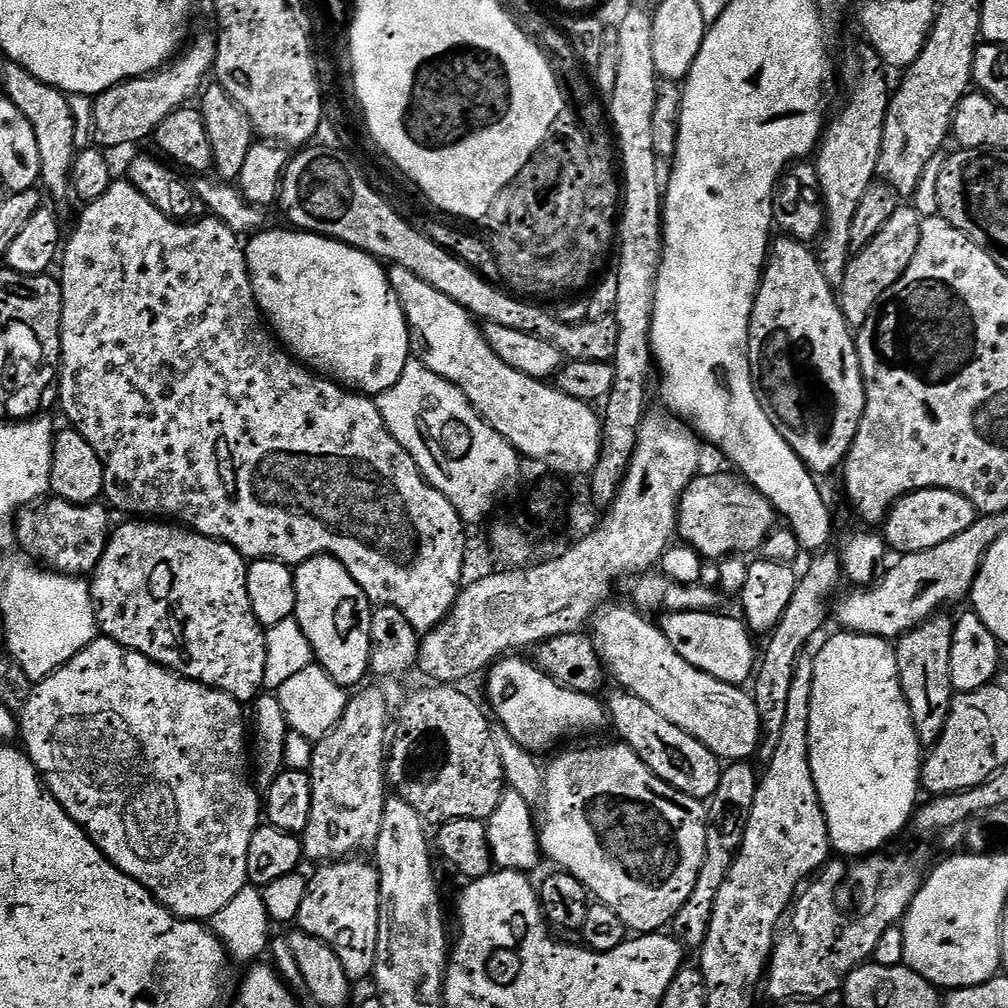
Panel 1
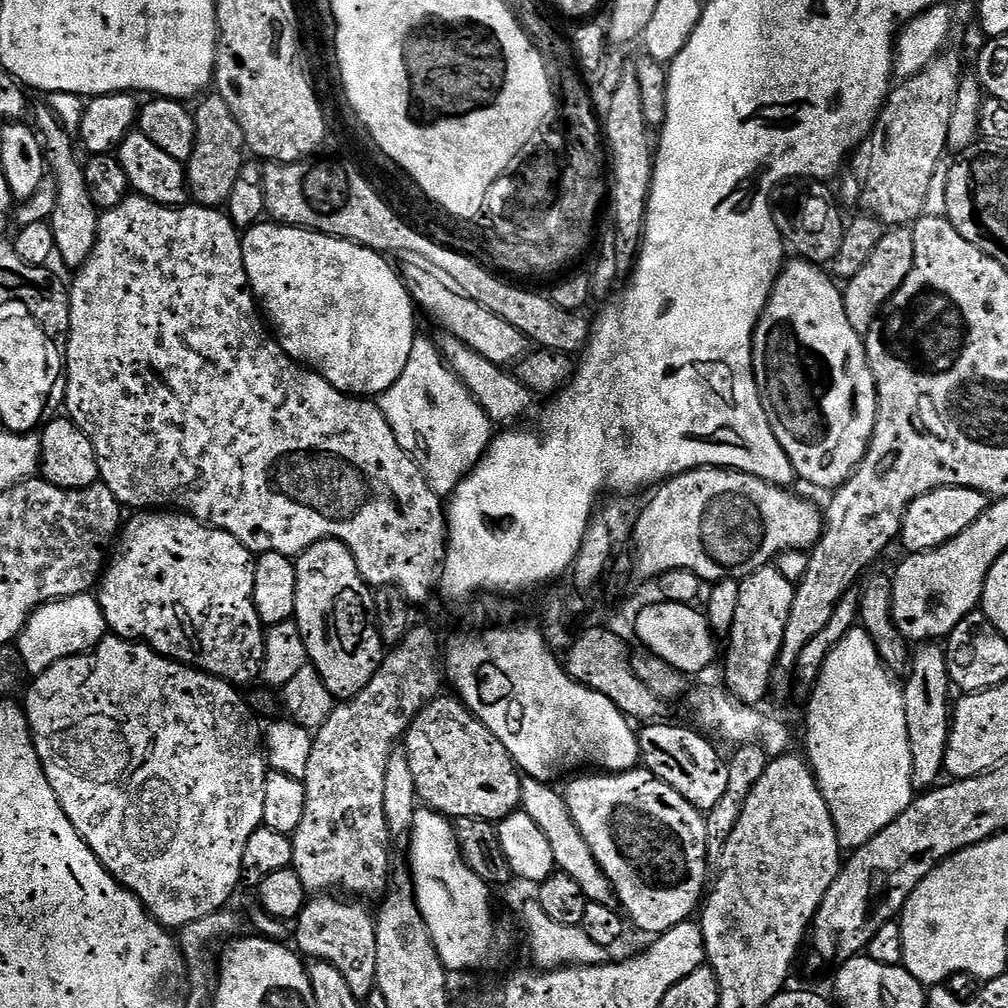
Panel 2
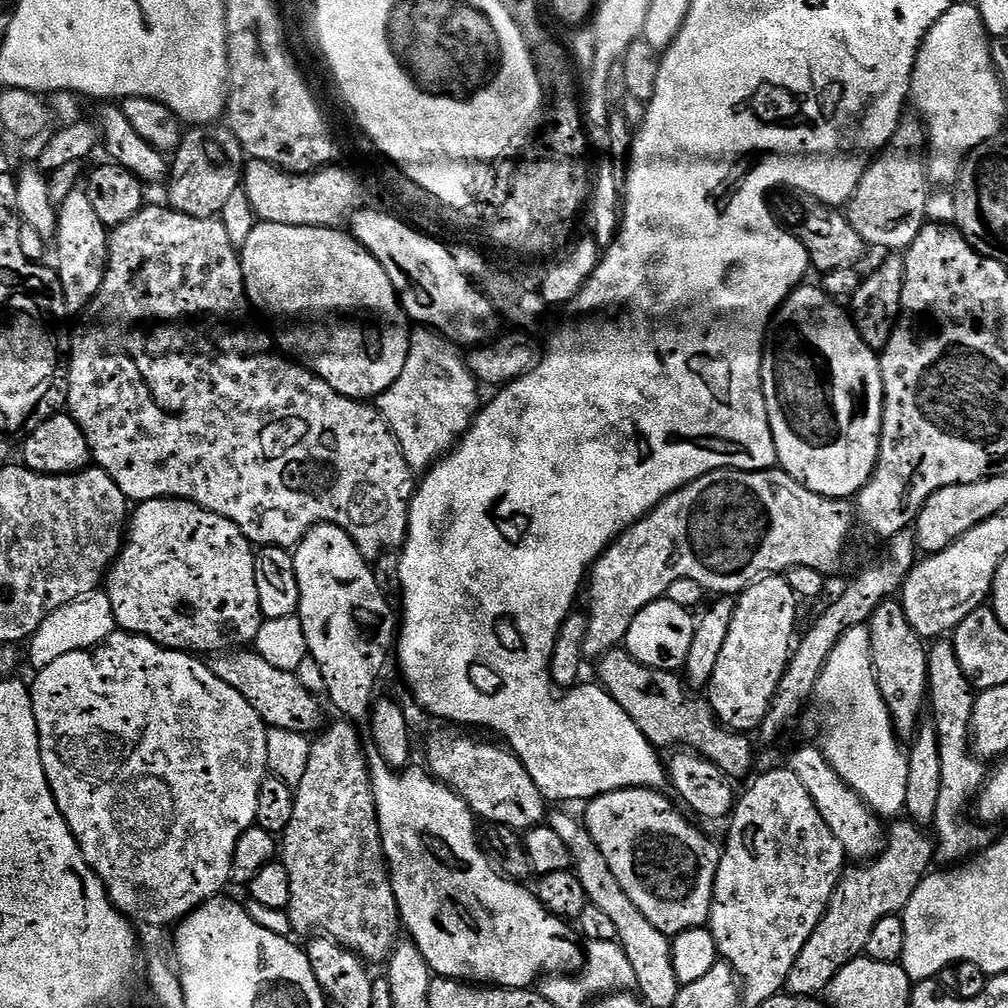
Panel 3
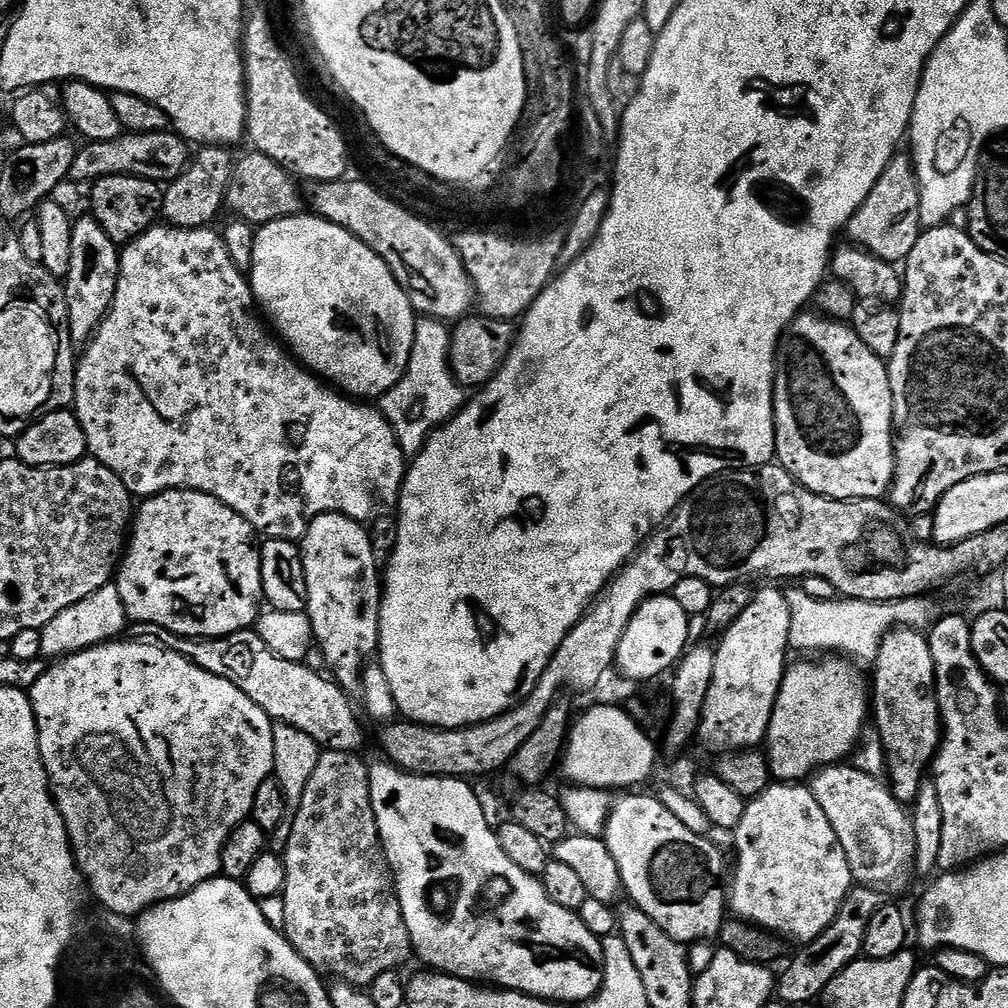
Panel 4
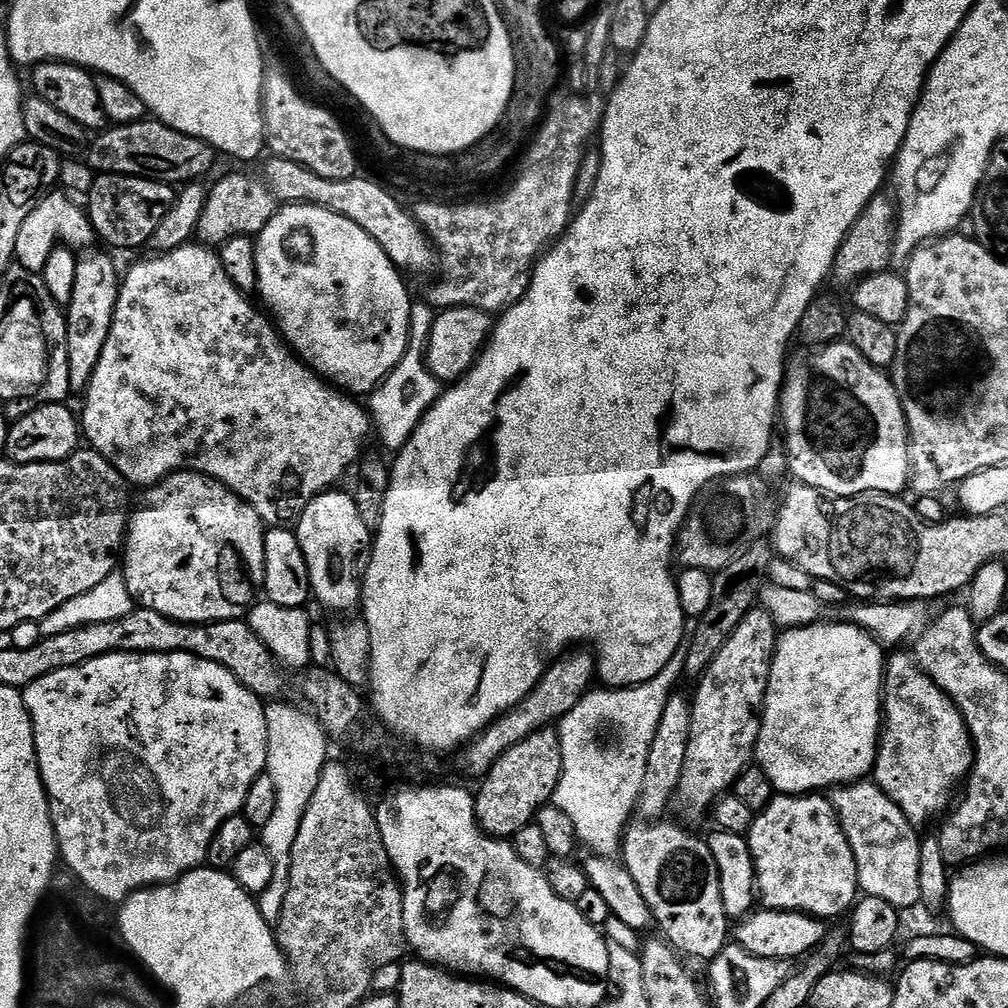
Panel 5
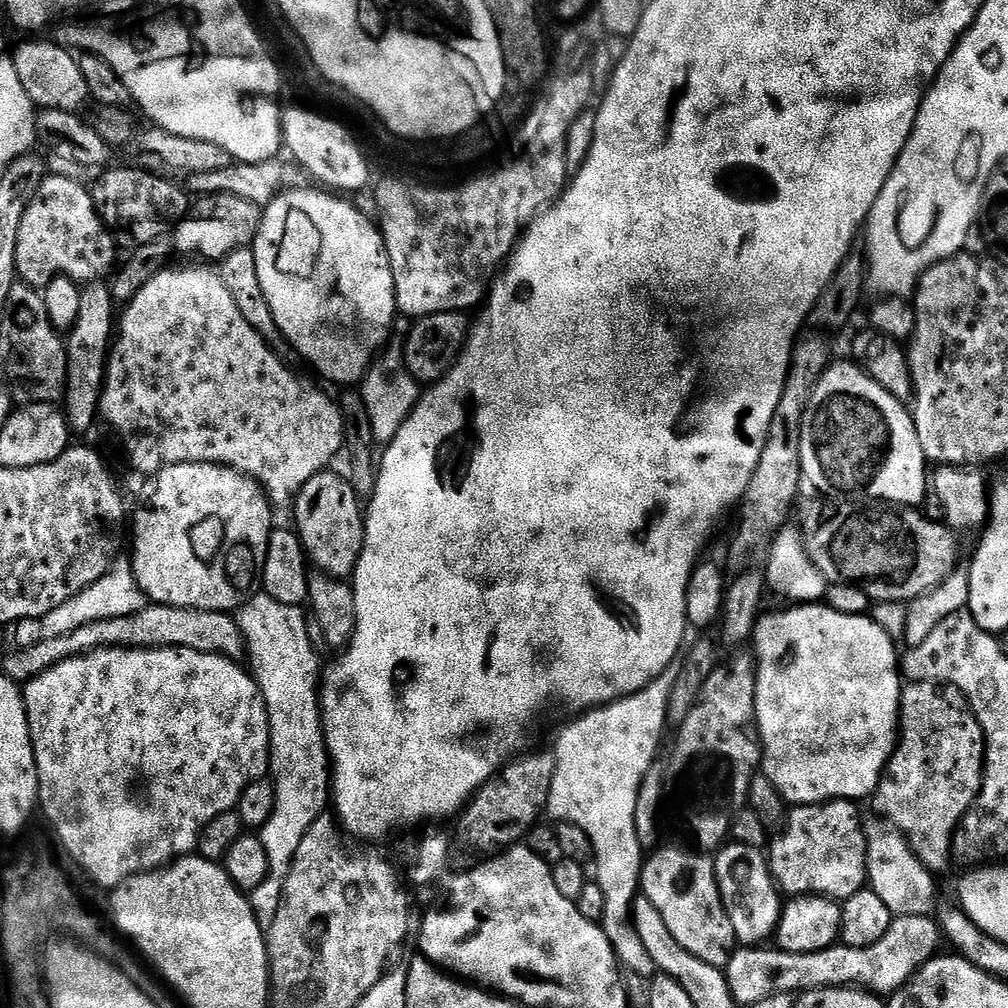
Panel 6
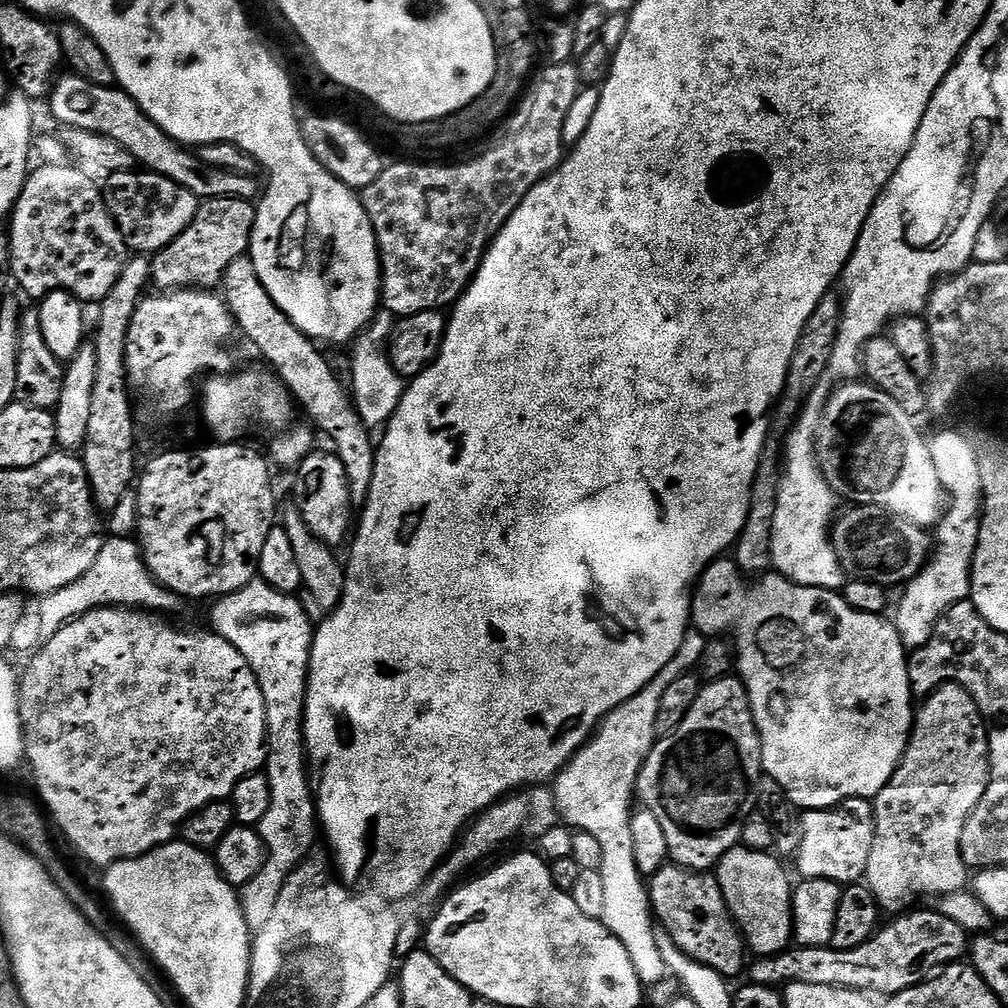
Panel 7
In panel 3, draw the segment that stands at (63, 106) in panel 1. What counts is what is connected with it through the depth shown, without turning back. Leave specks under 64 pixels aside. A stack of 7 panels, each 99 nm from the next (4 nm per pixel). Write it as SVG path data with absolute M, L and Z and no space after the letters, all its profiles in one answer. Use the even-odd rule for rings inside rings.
M77 190L58 206L56 217L56 239L54 247L60 251L60 257L54 261L54 267L60 281L69 313L76 314L89 307L93 298L100 293L102 282L108 273L108 237L110 230L98 218L94 202L90 202L87 191Z

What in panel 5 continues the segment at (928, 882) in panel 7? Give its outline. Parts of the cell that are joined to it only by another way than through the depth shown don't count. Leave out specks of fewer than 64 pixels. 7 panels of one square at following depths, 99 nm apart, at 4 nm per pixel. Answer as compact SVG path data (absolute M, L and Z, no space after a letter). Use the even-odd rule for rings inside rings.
M904 650L893 652L896 653L893 656L891 653L886 660L882 731L880 747L876 750L874 782L900 807L911 824L923 826L930 823L935 816L943 817L953 807L952 795L955 794L956 787L958 792L962 782L972 775L972 765L976 763L976 748L972 745L972 736L968 732L964 715L956 708L956 703L920 669L920 665L909 653L907 656Z

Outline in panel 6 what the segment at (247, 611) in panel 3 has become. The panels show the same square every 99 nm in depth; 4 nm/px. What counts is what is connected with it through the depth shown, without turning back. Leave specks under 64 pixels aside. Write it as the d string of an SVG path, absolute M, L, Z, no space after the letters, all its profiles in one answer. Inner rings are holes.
M182 462L181 464L165 464L164 467L151 473L148 480L140 488L140 505L136 508L136 513L130 516L130 540L132 536L132 573L138 582L138 586L144 591L145 597L151 603L165 604L166 606L178 606L179 608L193 608L203 612L226 612L235 613L246 603L249 596L253 595L255 586L262 576L266 550L268 549L268 539L274 530L272 524L273 505L270 503L268 495L264 489L244 473L227 468L221 464L211 464L210 462Z

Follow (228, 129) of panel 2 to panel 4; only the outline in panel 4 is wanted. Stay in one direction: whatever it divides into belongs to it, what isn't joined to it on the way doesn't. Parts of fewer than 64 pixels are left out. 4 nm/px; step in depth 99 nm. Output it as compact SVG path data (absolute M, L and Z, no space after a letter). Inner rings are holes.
M204 146L189 159L188 167L163 189L163 219L173 228L207 228L225 207L234 156L224 146Z

